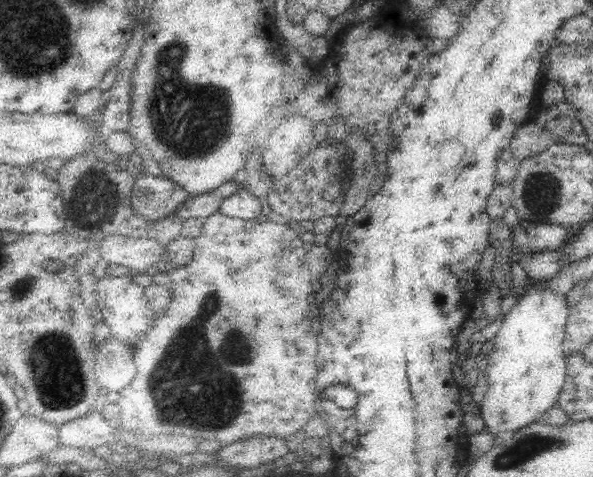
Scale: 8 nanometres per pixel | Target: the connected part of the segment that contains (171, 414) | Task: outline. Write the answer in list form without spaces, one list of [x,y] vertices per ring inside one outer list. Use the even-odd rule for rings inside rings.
[[[220,211],[205,218],[205,223],[200,234],[193,239],[195,250],[191,263],[177,267],[169,273],[169,289],[171,289],[171,305],[165,311],[165,315],[159,315],[157,321],[152,323],[151,329],[131,347],[133,362],[136,366],[136,374],[133,383],[122,389],[117,397],[110,401],[116,418],[123,422],[123,427],[129,431],[141,431],[149,435],[169,433],[169,435],[189,435],[199,437],[205,445],[218,444],[220,447],[247,440],[251,437],[275,437],[293,439],[299,436],[300,429],[319,413],[320,408],[328,401],[322,395],[316,393],[315,383],[317,377],[316,355],[318,351],[317,331],[311,331],[311,319],[317,319],[316,298],[320,295],[323,285],[313,277],[309,264],[306,262],[308,245],[310,243],[306,230],[286,221],[275,219],[271,216],[262,217],[260,220],[235,219],[223,215]],[[217,291],[215,297],[209,295]]]

